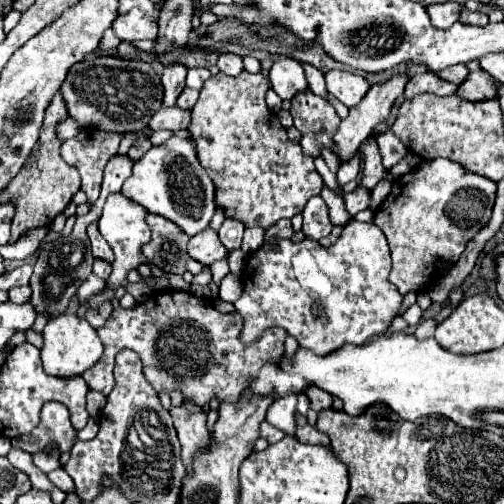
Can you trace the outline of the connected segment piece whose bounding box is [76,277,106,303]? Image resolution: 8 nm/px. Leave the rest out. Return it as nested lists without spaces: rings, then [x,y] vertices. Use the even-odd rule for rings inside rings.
[[[88,277],[80,287],[78,287],[78,301],[80,303],[86,303],[92,295],[96,295],[96,293],[100,293],[106,289],[106,285],[104,285],[104,281],[98,281],[98,277]]]

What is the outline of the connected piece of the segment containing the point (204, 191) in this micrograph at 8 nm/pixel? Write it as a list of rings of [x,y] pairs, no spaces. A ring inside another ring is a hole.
[[[170,137],[164,145],[152,147],[138,163],[134,163],[132,175],[122,185],[122,195],[142,205],[148,213],[170,219],[188,237],[204,231],[216,211],[214,183],[202,165],[198,165],[192,141],[180,137]]]

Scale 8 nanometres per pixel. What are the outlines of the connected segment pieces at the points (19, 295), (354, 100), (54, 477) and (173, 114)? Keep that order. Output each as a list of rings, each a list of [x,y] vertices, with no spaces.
[[[26,285],[26,287],[14,287],[14,289],[10,289],[8,293],[10,293],[10,301],[20,305],[20,303],[30,301],[30,293],[32,293],[32,291],[30,291],[30,287]]]
[[[328,71],[324,79],[326,79],[328,93],[334,95],[348,109],[358,105],[366,95],[366,91],[370,89],[370,83],[364,77],[348,71]]]
[[[62,467],[54,469],[52,473],[48,473],[48,477],[50,477],[50,481],[52,481],[60,491],[64,491],[64,493],[72,493],[72,491],[76,491],[74,481],[68,477],[68,473],[66,473]]]
[[[176,107],[158,109],[148,123],[152,131],[160,131],[160,129],[178,131],[178,129],[186,129],[188,125],[190,125],[190,113],[186,113],[184,109],[176,109]]]

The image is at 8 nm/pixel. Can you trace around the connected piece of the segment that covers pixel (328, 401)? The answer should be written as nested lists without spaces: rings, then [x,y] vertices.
[[[308,389],[306,395],[310,399],[310,407],[316,413],[322,411],[322,409],[330,409],[332,407],[332,397],[328,393],[322,393],[322,389]]]

